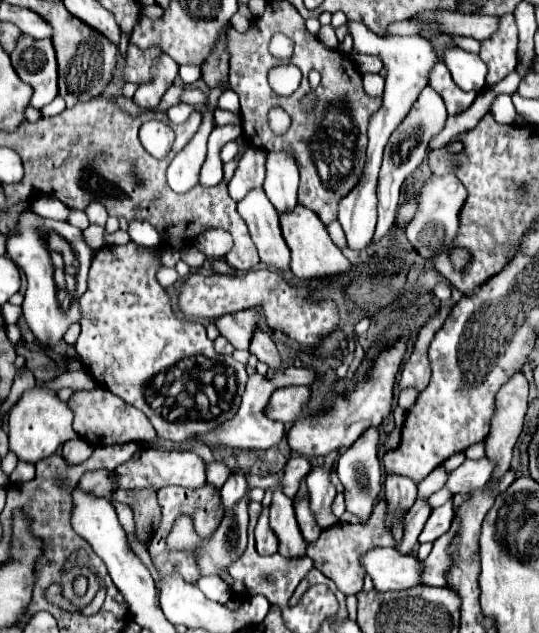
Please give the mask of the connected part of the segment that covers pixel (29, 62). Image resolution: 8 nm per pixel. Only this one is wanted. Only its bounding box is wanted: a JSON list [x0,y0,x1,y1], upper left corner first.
[10,33,58,109]

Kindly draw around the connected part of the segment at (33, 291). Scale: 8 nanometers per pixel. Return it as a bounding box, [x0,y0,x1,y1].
[6,209,92,345]

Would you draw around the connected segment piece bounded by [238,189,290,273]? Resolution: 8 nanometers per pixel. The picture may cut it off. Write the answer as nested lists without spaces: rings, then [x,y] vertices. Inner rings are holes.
[[[252,189],[240,203],[238,213],[246,221],[260,261],[280,273],[290,273],[290,249],[282,237],[278,213],[266,199],[264,189]]]

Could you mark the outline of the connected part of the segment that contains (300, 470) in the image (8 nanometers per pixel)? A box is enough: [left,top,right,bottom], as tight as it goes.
[282,457,310,499]

